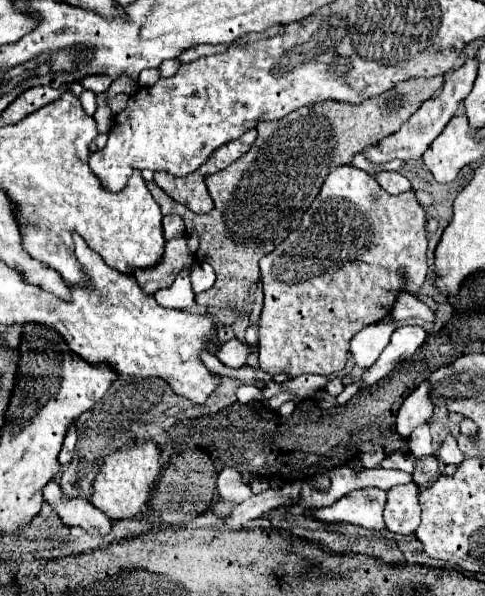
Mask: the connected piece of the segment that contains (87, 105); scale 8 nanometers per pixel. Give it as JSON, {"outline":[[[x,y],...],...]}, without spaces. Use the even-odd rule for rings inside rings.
{"outline":[[[85,89],[81,95],[79,95],[79,101],[83,105],[83,109],[87,111],[87,115],[93,115],[95,113],[95,93]]]}

